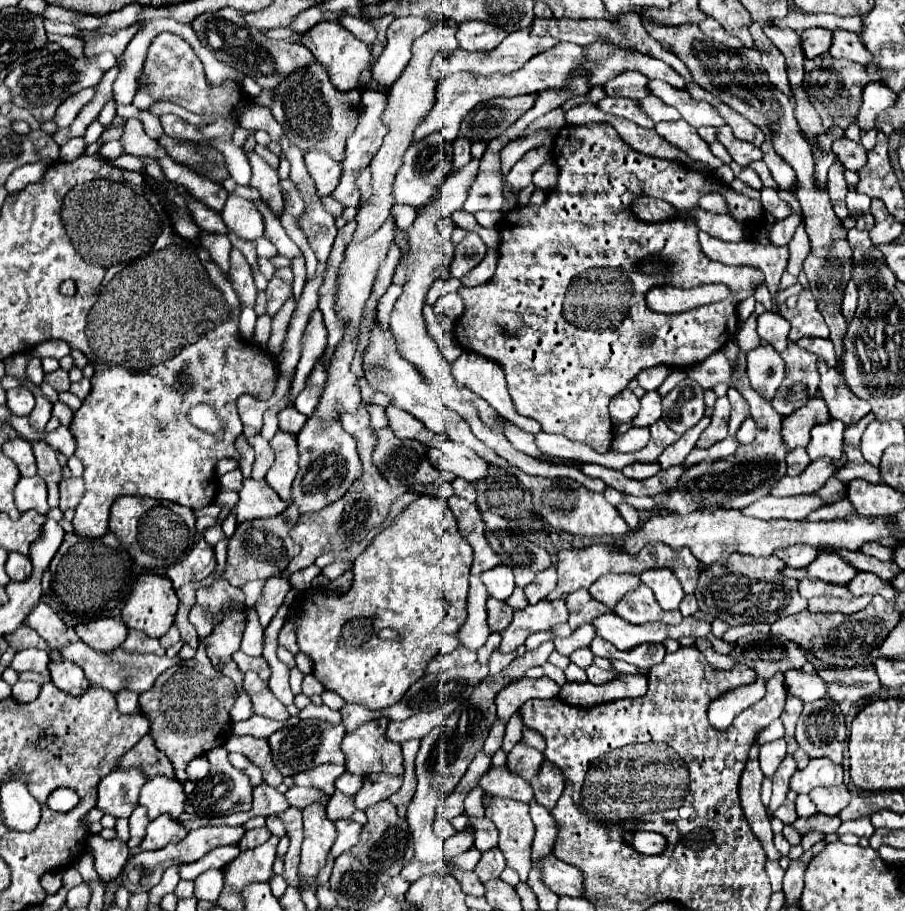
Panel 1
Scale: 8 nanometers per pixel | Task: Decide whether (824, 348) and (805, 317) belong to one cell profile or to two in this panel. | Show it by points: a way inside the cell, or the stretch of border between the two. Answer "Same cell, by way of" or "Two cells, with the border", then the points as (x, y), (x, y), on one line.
Two cells, with the border (797, 343), (797, 340), (800, 340), (804, 337), (819, 337), (830, 339)

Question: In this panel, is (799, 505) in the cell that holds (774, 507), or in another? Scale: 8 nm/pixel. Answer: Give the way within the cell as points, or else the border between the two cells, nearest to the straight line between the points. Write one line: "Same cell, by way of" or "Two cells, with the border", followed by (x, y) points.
Same cell, by way of (785, 504)

